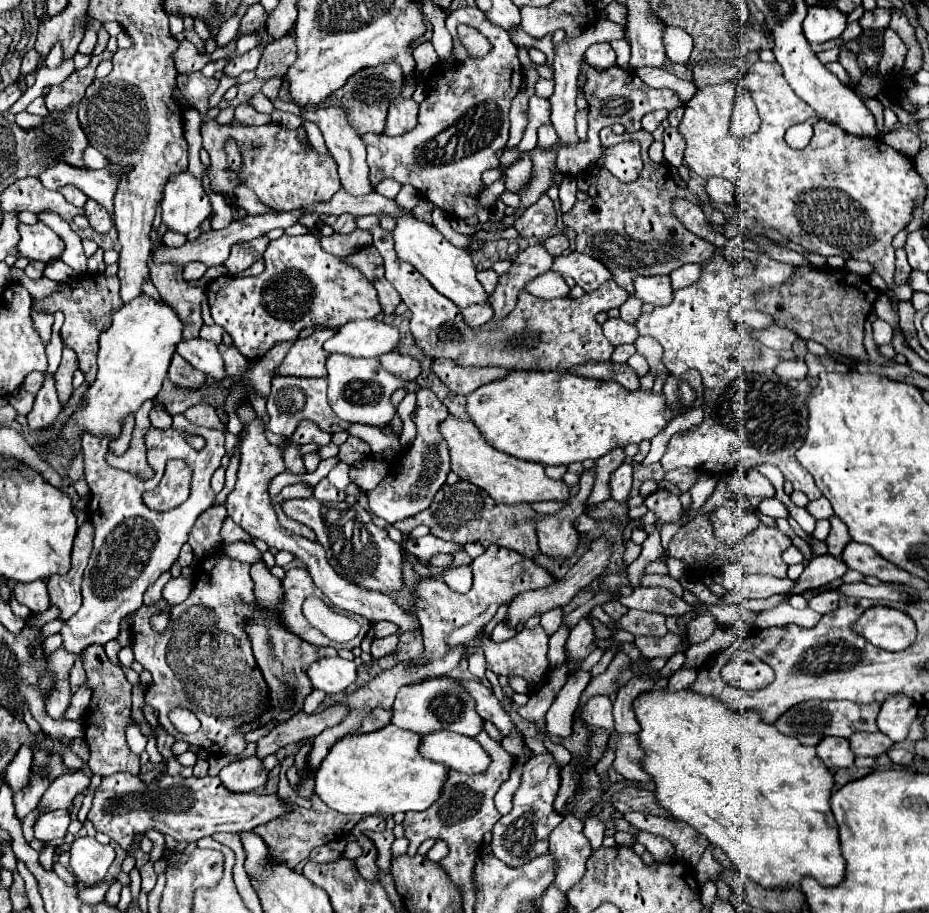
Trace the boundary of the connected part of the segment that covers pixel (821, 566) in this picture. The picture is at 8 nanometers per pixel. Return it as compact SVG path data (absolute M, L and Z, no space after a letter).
M819 555L813 557L809 561L809 565L805 567L805 571L801 573L801 577L797 579L797 585L791 593L803 593L807 589L815 589L821 585L827 585L839 577L843 577L847 573L847 567L841 559L833 557L833 555Z

